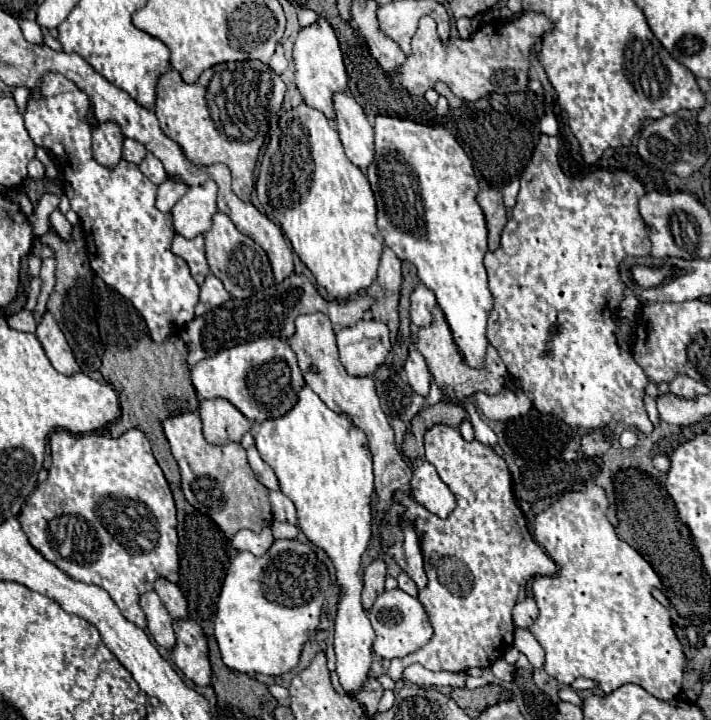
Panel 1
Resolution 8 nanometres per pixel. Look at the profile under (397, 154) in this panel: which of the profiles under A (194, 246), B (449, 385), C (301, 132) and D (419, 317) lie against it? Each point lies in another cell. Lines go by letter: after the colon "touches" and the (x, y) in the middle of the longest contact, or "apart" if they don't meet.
A: apart
B: touches (456, 343)
C: touches (375, 207)
D: touches (430, 290)

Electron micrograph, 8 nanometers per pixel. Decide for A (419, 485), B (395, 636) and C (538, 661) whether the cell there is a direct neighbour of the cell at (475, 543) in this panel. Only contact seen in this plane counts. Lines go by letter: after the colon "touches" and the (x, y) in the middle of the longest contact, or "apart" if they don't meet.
A: touches (446, 486)
B: touches (428, 639)
C: touches (513, 637)

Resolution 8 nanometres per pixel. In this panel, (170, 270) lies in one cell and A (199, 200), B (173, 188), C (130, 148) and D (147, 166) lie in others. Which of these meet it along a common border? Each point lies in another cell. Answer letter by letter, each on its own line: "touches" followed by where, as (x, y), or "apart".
A: touches (171, 223)
B: touches (156, 206)
C: touches (128, 161)
D: touches (146, 176)

